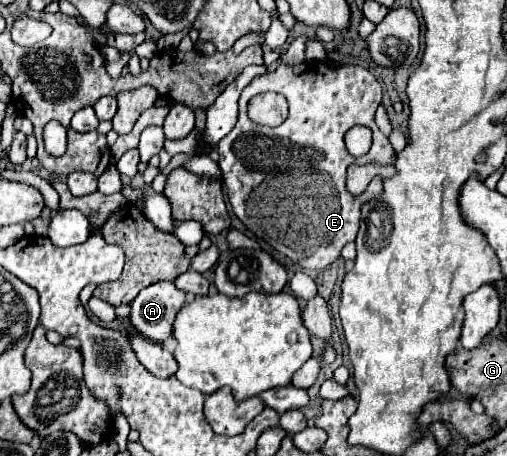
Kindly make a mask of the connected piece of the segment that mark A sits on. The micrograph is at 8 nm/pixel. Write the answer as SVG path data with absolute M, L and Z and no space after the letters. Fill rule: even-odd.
M156 282L144 288L130 304L130 324L140 332L144 338L162 344L166 338L172 336L172 322L180 310L180 306L186 302L186 294L182 290L176 290L174 282Z

